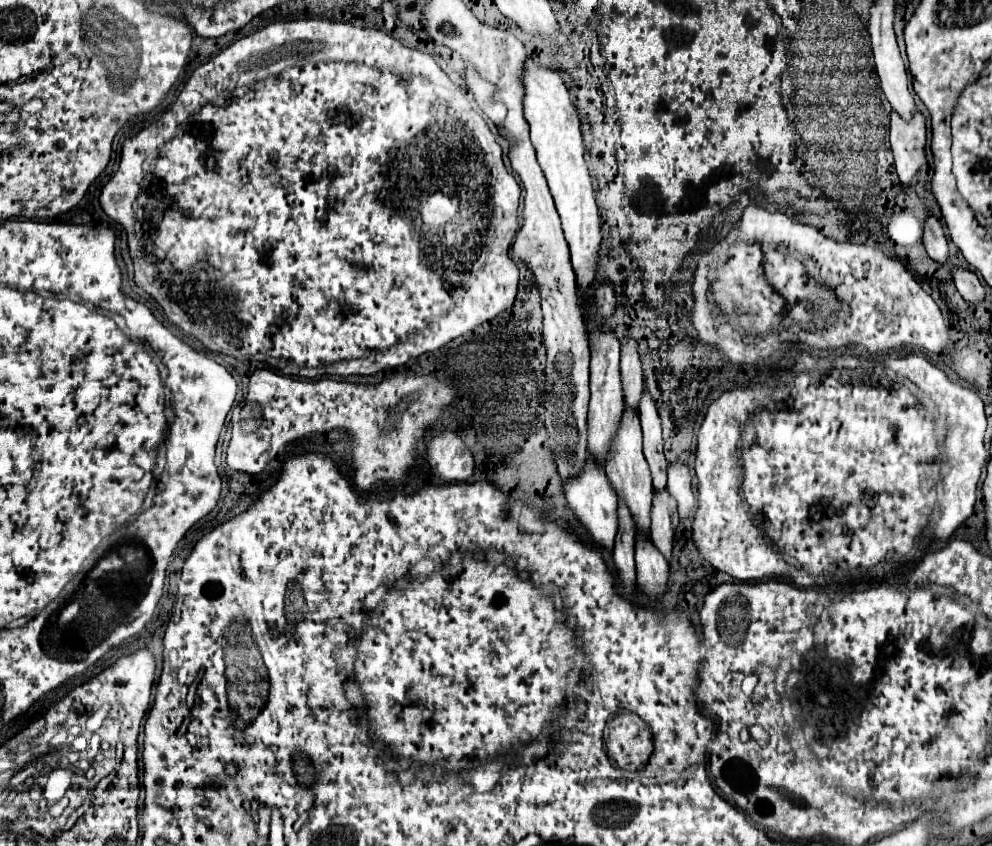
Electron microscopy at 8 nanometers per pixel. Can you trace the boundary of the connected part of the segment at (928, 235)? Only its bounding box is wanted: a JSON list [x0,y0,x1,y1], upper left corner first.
[924,216,948,262]

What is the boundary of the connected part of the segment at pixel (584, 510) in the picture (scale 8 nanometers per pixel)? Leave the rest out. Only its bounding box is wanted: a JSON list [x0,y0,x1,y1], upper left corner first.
[564,458,618,550]

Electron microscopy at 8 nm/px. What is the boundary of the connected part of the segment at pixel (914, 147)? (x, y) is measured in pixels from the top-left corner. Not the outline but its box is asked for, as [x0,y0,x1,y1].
[890,110,926,184]

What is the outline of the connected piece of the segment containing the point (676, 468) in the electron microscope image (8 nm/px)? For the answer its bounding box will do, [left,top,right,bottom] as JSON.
[668,462,696,518]

